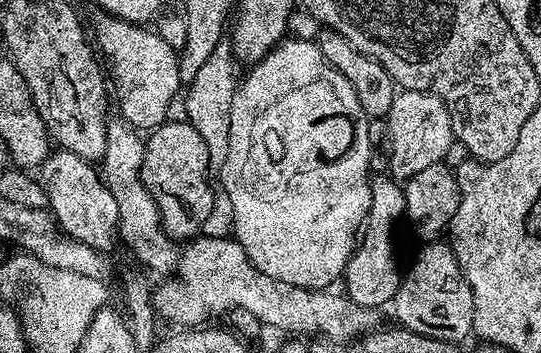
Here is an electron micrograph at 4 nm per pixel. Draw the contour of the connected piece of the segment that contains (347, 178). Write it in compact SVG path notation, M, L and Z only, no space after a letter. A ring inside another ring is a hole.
M286 38L267 53L260 62L252 65L246 71L249 72L246 76L244 73L231 102L229 145L227 146L225 162L220 165L219 172L221 172L222 182L225 183L225 196L229 199L230 206L233 207L233 213L231 213L233 221L232 235L237 243L243 246L243 250L250 262L259 270L263 270L263 274L267 274L271 278L279 278L279 282L291 282L291 286L299 286L300 288L325 290L336 285L333 284L336 280L338 283L342 279L347 262L353 256L355 237L362 225L366 223L369 214L369 207L371 206L371 190L369 189L371 183L371 169L369 167L369 150L371 147L369 142L370 117L365 115L363 106L359 106L359 98L355 98L355 90L351 90L351 82L347 82L347 78L343 78L343 74L339 74L339 70L333 68L327 72L325 70L329 65L327 58L319 58L321 52L313 52L313 50L307 48L313 43L314 41L309 38L299 38L298 40ZM321 74L323 74L323 90L325 90L325 92L317 92L317 94L325 94L325 96L321 96L323 102L319 104L321 110L315 114L315 110L311 110L311 106L293 106L293 86L303 86L303 84L309 86L309 84L317 82L317 78L321 78ZM257 120L269 120L269 124L262 126L261 133L258 136Z

